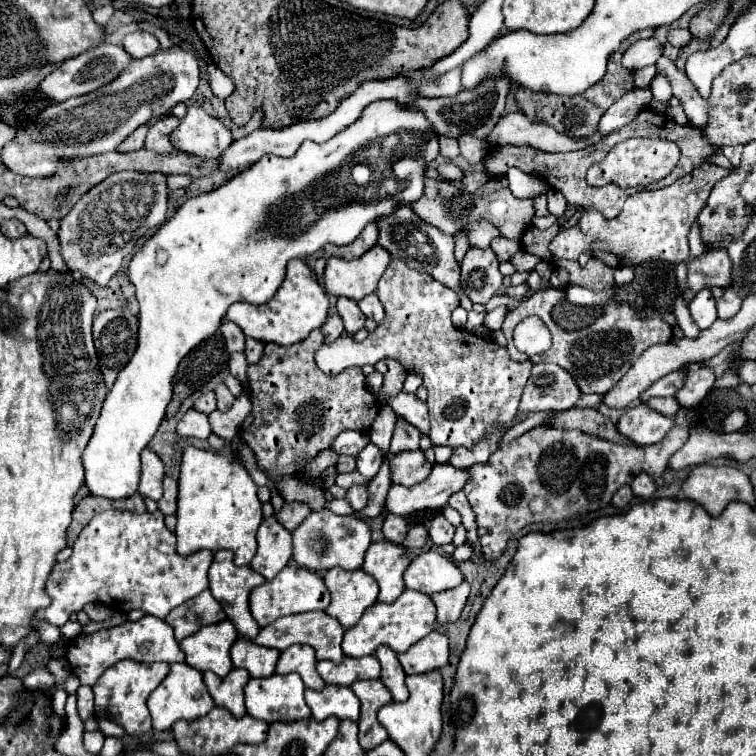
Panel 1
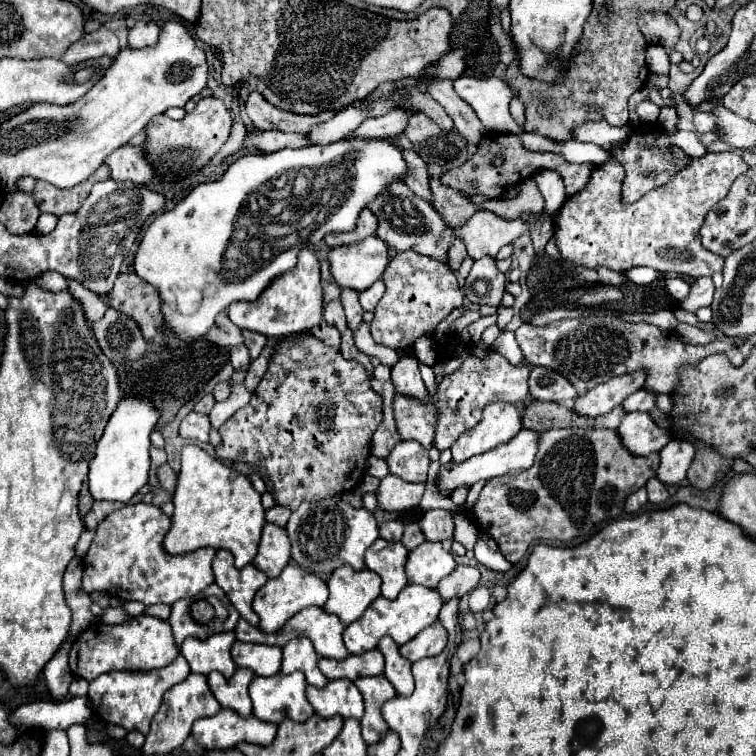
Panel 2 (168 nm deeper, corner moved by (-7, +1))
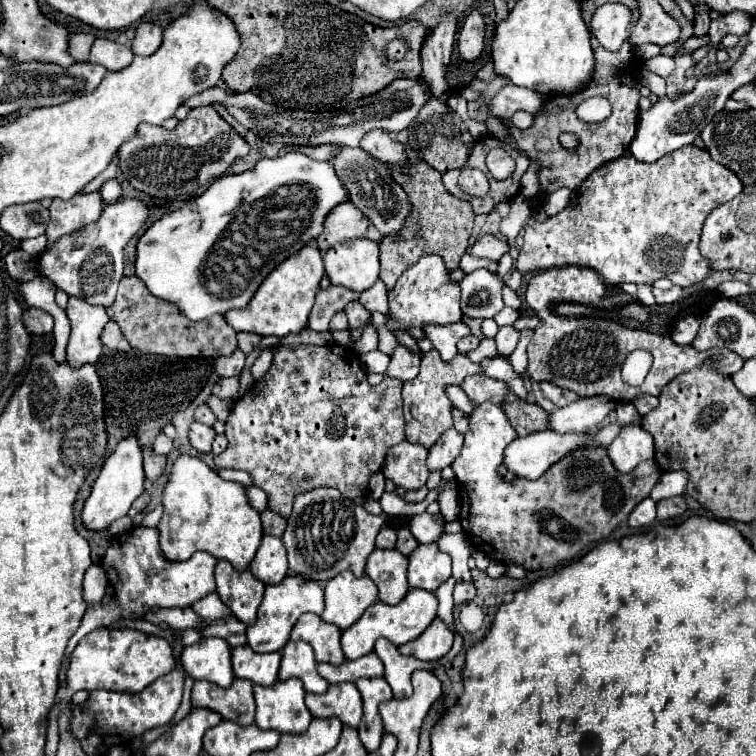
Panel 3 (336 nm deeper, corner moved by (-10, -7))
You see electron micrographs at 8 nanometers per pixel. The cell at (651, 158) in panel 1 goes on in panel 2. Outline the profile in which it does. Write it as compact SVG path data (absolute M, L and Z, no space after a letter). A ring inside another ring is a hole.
M705 153L703 157L691 157L685 169L675 173L665 185L655 187L653 191L645 193L637 203L623 203L621 201L621 186L625 177L625 169L619 161L611 159L605 165L597 165L589 177L589 183L583 191L567 197L561 211L555 217L555 245L563 259L587 267L607 267L613 271L627 271L631 267L653 267L661 273L677 273L677 275L691 275L691 277L711 277L713 273L723 271L723 257L707 251L701 245L697 227L701 227L707 211L721 201L727 193L731 183L745 173L749 167L747 163L735 153Z

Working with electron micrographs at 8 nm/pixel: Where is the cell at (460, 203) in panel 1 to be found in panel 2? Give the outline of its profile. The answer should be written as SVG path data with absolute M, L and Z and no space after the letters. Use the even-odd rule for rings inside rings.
M399 147L403 153L403 159L407 161L407 177L403 177L403 183L417 193L421 199L431 201L431 191L429 191L429 173L427 173L427 165L425 161L411 149L403 149Z

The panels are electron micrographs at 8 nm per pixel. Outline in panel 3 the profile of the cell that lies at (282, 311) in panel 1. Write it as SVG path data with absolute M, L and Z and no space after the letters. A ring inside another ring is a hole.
M308 245L298 253L298 257L290 257L290 261L284 261L266 277L262 283L262 289L256 291L250 305L244 309L230 309L224 317L236 331L256 333L262 337L274 335L274 337L286 337L296 335L308 325L308 317L314 305L314 297L320 289L320 279L324 277L324 265L322 255L316 247Z

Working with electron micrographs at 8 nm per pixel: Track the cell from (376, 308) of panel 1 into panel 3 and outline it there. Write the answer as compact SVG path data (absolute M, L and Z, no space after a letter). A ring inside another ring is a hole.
M376 281L370 289L360 293L360 303L364 305L364 309L368 309L370 313L388 313L386 309L386 301L388 301L388 289L384 285L384 281Z

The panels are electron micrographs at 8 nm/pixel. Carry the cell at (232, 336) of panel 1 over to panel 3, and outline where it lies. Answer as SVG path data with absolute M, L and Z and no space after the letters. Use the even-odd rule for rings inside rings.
M136 275L120 281L116 301L108 307L108 315L120 325L130 345L142 353L166 357L222 357L238 349L236 331L222 315L214 315L210 321L188 321L172 303L154 297Z

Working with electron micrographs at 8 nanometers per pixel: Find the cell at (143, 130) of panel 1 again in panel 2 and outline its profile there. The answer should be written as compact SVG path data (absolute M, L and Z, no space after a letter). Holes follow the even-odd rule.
M133 145L119 147L115 153L111 153L111 157L107 157L111 179L113 181L131 181L135 185L153 181L155 179L155 173L151 173L153 167L147 163L143 155L145 153L141 147L133 147Z

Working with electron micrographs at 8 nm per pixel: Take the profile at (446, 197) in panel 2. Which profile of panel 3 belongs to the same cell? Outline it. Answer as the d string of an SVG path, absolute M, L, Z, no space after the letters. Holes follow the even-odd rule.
M424 161L410 163L410 169L406 169L406 173L396 173L396 169L390 169L390 173L394 179L398 179L398 183L408 193L408 197L414 205L414 213L412 213L410 221L406 223L406 229L402 231L402 235L380 239L380 263L382 263L380 279L386 283L388 289L392 289L394 283L398 281L398 277L406 269L410 269L410 265L414 265L418 261L418 257L422 257L426 253L440 255L446 261L446 267L450 271L460 269L458 263L469 245L468 240L474 226L474 213L472 213L472 218L466 219L466 213L471 212L471 207L466 201L448 193L446 187L442 185L440 173Z

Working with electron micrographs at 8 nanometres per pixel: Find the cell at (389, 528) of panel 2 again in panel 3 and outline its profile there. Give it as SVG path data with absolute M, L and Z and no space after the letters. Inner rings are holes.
M382 527L376 537L378 549L394 549L396 547L396 531L392 527Z

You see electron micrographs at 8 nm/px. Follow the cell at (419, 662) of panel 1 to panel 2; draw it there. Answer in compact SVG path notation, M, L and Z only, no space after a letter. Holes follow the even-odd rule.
M435 621L435 625L429 625L417 637L403 643L399 647L399 651L403 657L407 657L411 663L415 663L419 659L439 655L445 649L445 645L447 645L447 629L443 629L443 625L439 621Z

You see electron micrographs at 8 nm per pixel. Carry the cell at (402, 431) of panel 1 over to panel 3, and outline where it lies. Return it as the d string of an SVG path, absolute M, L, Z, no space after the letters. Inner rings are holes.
M432 351L430 355L422 355L422 363L420 363L420 373L414 381L406 381L404 389L402 389L402 397L404 397L404 419L406 419L406 441L410 443L418 443L424 445L426 449L430 449L440 435L452 427L452 403L444 393L444 387L448 383L456 383L460 385L464 381L464 377L480 373L480 365L472 363L470 359L466 359L466 355L456 355L456 359L452 363L442 363L438 353Z

